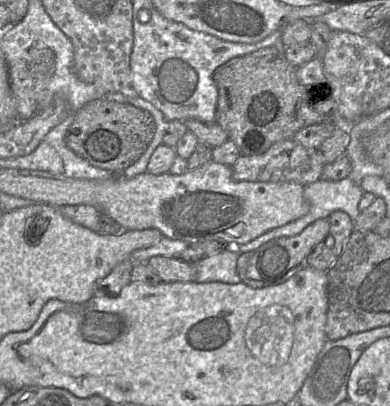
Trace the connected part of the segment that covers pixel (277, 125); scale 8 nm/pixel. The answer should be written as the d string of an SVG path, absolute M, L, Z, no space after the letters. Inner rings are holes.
M271 45L252 53L234 57L217 67L213 80L218 89L216 121L232 140L240 155L258 155L267 151L273 144L292 138L301 128L322 123L327 118L320 115L310 102L310 96L321 91L320 88L306 88L297 79L297 67L285 57L283 45Z

